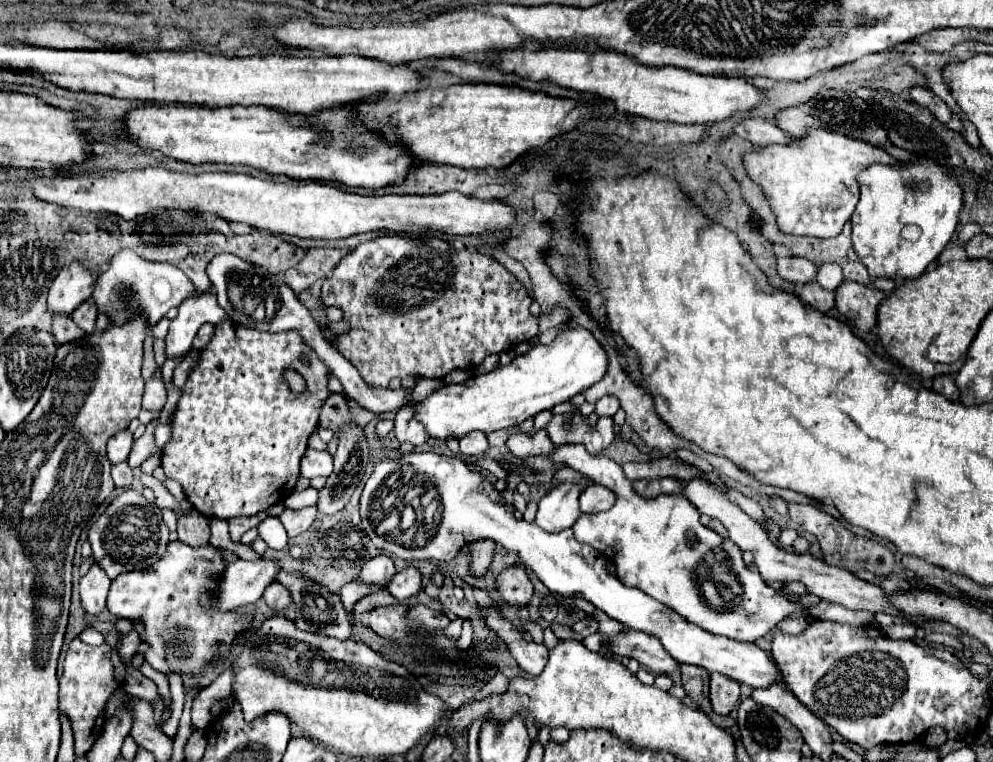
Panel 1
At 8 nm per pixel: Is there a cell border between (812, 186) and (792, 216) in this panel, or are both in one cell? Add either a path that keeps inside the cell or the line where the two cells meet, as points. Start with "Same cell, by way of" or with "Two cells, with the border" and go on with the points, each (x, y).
Same cell, by way of (801, 201)

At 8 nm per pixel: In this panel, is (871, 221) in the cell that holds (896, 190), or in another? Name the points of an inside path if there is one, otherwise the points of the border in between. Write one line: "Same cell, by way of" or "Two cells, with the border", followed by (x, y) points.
Same cell, by way of (887, 207)

